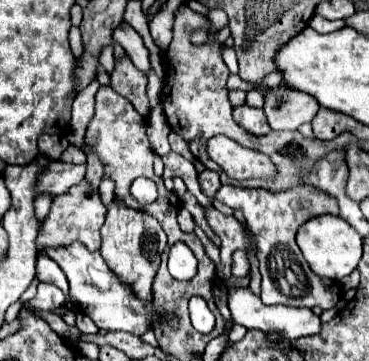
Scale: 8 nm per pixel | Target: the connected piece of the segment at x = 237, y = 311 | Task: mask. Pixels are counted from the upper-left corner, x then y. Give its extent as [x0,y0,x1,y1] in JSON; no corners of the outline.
[228,287,320,339]

